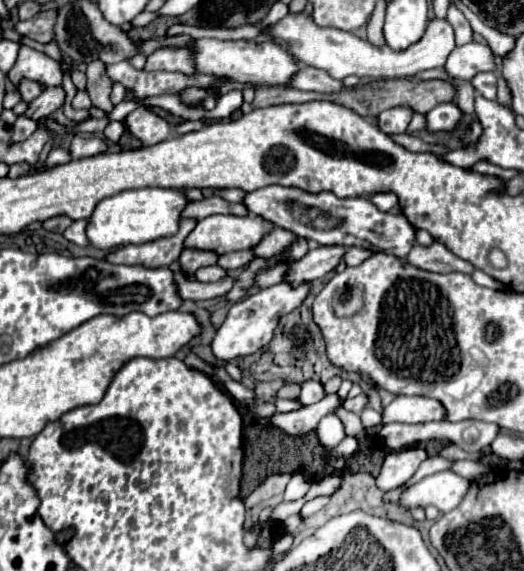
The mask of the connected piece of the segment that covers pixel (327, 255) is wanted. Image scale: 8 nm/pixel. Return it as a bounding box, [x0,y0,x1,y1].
[283,246,345,286]

